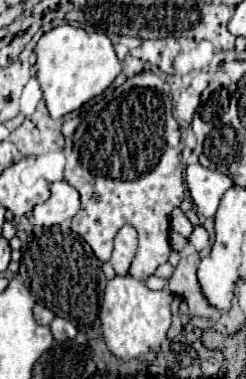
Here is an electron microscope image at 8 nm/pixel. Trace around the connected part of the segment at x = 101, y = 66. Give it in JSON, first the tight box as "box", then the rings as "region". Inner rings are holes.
{"box":[35,25,121,119],"region":[[[61,25],[43,33],[43,37],[37,41],[35,55],[35,77],[41,83],[43,99],[53,119],[61,119],[63,115],[79,109],[91,97],[103,93],[121,73],[121,63],[109,37],[103,33],[87,33],[85,29],[73,25]]]}

